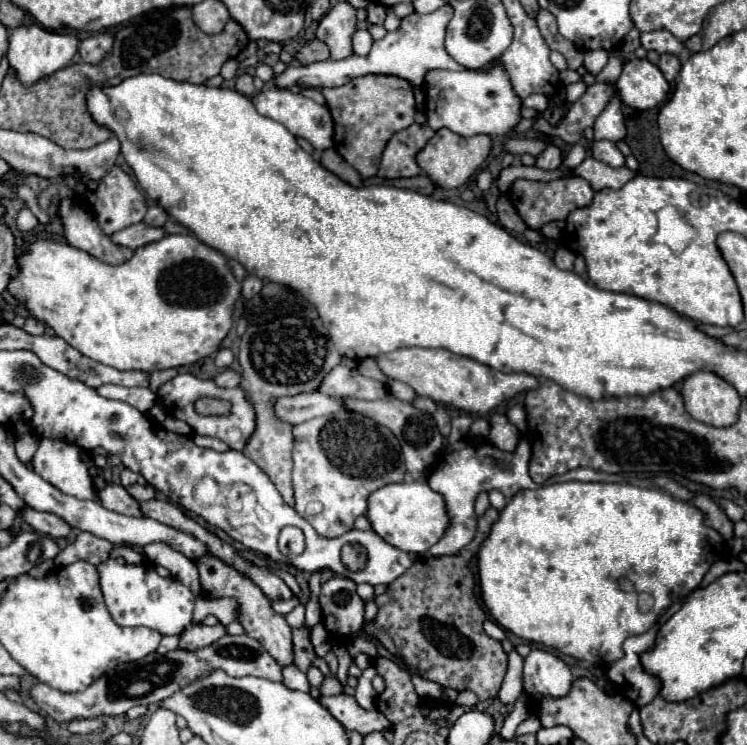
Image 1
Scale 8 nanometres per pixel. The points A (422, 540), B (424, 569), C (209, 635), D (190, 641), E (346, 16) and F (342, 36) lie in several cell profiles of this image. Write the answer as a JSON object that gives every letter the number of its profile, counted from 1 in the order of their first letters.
{"A":1,"B":2,"C":3,"D":3,"E":4,"F":4}

